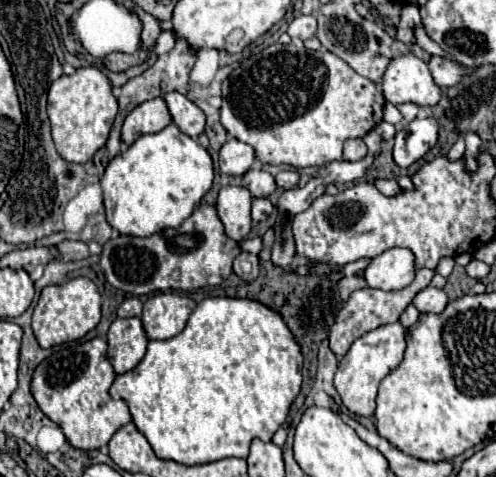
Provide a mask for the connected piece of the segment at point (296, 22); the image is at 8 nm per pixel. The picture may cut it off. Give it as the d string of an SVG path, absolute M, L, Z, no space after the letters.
M296 16L288 26L288 34L292 36L292 40L308 40L316 36L316 30L318 22L314 16Z

